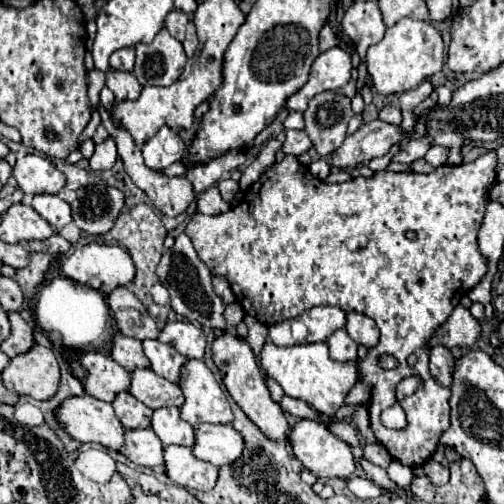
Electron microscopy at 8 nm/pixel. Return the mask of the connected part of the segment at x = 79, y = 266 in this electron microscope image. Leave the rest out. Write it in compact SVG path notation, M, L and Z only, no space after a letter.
M92 242L92 244L86 244L86 246L76 248L64 260L62 272L64 272L64 276L68 276L68 278L72 278L72 280L76 280L80 284L92 286L94 290L98 290L102 294L110 294L116 286L130 286L132 280L134 280L136 268L134 268L134 262L132 262L130 254L122 246Z

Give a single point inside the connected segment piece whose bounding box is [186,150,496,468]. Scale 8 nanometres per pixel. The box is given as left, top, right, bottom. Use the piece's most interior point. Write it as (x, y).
(401, 247)

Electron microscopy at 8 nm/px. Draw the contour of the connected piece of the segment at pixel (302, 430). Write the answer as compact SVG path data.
M298 420L290 430L288 438L292 444L292 456L300 460L302 466L316 474L318 478L348 478L356 468L350 446L336 438L326 426L322 426L316 420Z

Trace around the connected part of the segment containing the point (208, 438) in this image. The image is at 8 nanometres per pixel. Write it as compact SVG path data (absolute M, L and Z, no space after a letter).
M200 424L192 454L214 466L232 464L242 456L244 440L230 424Z

